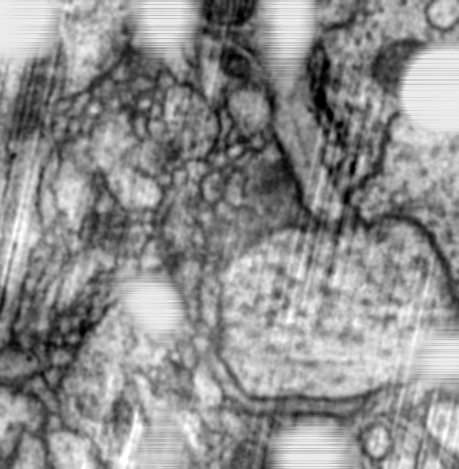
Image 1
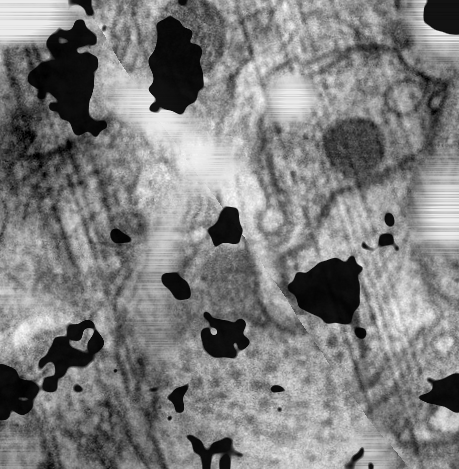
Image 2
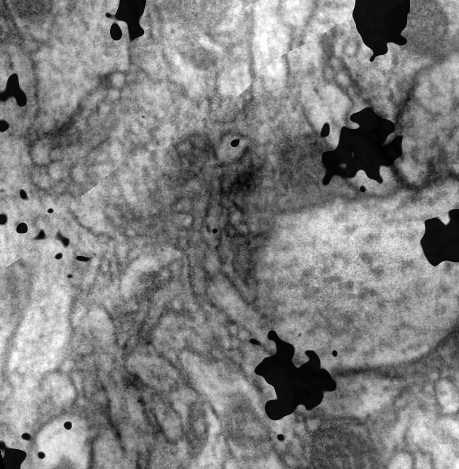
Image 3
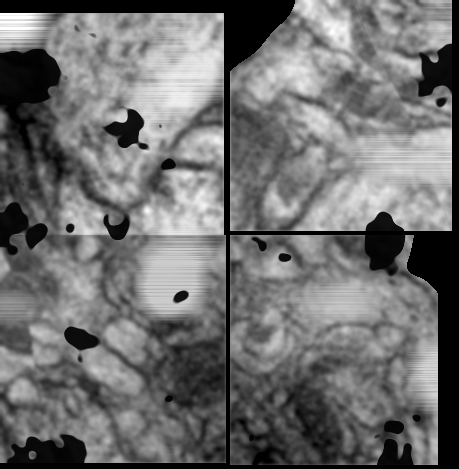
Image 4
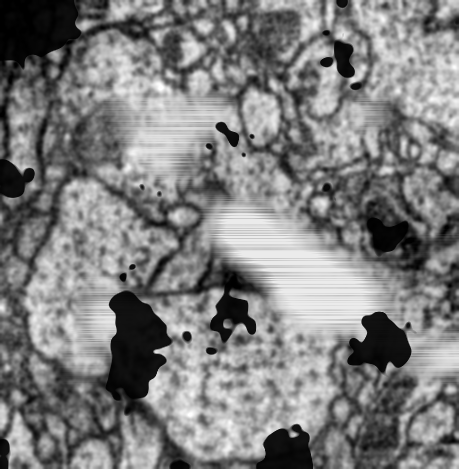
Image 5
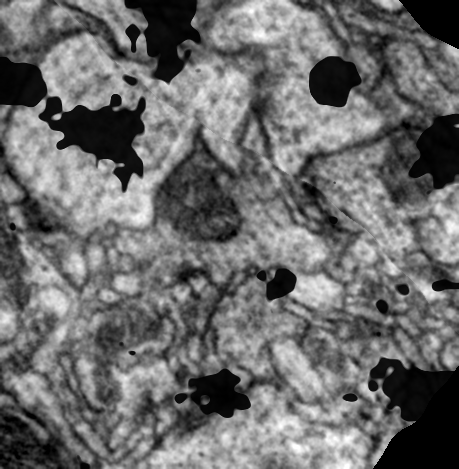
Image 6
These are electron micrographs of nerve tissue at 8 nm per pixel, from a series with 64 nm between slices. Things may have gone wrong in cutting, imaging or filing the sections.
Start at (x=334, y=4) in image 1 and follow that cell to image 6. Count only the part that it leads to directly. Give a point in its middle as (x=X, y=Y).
(x=360, y=253)

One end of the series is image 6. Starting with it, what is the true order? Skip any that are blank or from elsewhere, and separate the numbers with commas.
6, 5, 4, 3, 2, 1

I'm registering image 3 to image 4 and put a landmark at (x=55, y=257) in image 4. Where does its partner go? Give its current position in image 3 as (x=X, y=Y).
(x=259, y=161)

